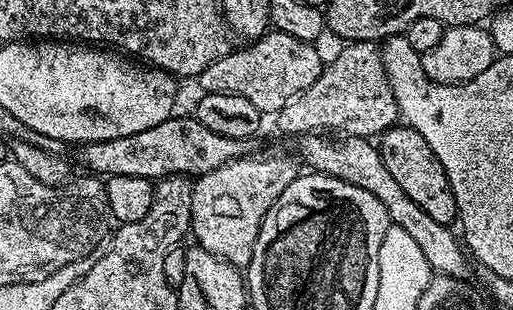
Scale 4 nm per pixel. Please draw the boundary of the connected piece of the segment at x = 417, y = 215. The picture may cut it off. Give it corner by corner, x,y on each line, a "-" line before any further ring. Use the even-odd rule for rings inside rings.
309,133
299,143
299,158
309,172
329,175
338,181
346,181
346,185
358,185
358,189
366,189
366,193
378,197
386,209
391,226
406,229
406,233
410,233
410,238
421,247
422,253
426,253
426,261
436,275
449,275
452,279
462,280
469,278
470,259
457,232
449,224
434,221
434,217
410,201
410,196
398,186
398,181
394,181
394,176
386,169
386,161
382,161
379,146
375,142
353,135
325,137
320,133

